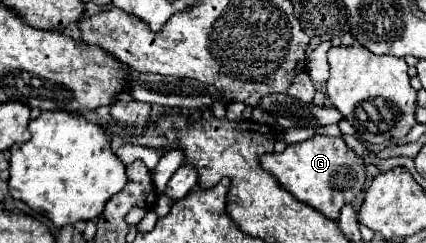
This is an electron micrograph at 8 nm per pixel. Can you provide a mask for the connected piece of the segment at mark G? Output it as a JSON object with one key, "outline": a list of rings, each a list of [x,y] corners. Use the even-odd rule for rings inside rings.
{"outline":[[[320,134],[304,142],[288,144],[284,152],[266,154],[260,158],[260,164],[292,196],[300,198],[302,202],[322,212],[330,220],[336,220],[340,216],[340,210],[344,204],[354,202],[354,198],[360,194],[366,180],[366,168],[362,160],[356,156],[356,152],[348,148],[342,138],[320,136]]]}

